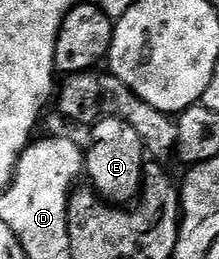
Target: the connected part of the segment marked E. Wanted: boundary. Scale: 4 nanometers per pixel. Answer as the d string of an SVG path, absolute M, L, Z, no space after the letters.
M101 119L92 124L90 147L84 152L84 174L89 174L92 190L110 205L129 205L140 196L141 178L147 170L147 152L139 133L125 119Z

